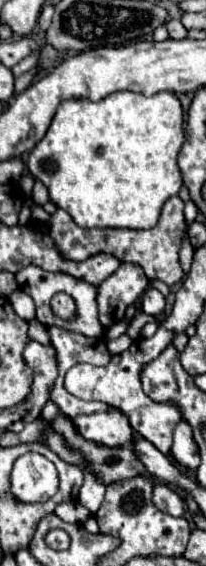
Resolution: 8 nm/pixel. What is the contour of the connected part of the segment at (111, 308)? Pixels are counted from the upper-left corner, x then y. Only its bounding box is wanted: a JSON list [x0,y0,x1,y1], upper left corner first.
[98,263,146,329]

